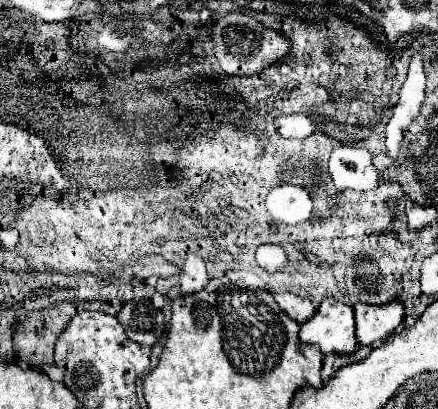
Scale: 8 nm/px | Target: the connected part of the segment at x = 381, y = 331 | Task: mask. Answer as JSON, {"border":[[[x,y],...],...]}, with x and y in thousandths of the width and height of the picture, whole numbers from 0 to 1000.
{"border":[[[897,731],[874,746],[815,741],[811,785],[815,785],[820,844],[847,844],[856,834],[874,834],[879,824],[888,824],[888,814],[906,809],[920,780],[925,780],[925,751],[916,731]]]}

